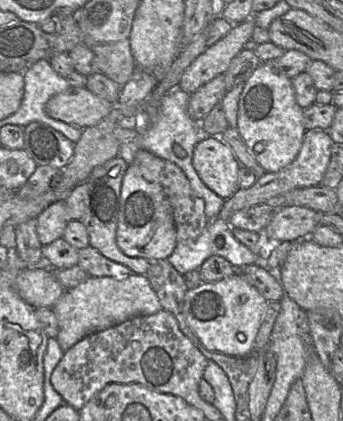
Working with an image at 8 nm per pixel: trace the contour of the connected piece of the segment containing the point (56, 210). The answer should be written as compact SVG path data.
M57 201L47 207L36 220L36 230L43 246L62 238L70 222L64 201Z

